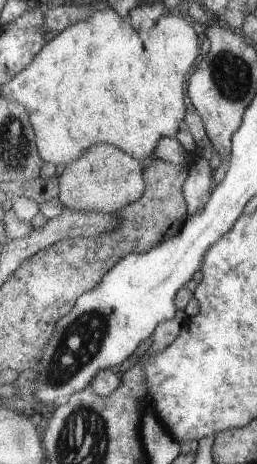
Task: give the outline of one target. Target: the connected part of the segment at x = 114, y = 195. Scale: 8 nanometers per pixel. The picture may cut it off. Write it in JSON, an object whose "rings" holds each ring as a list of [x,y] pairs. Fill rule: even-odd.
{"rings":[[[96,143],[90,145],[75,161],[64,166],[58,175],[58,199],[64,208],[82,212],[116,213],[132,204],[144,191],[145,178],[140,160],[111,147]]]}

